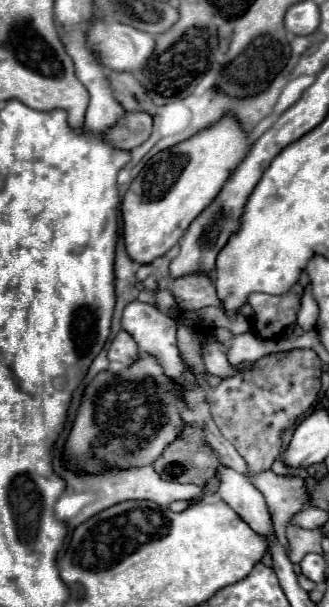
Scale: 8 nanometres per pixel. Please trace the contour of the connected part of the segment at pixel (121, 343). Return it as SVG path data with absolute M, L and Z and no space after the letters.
M119 331L109 347L109 361L121 361L123 365L133 365L139 359L139 349L127 331Z

